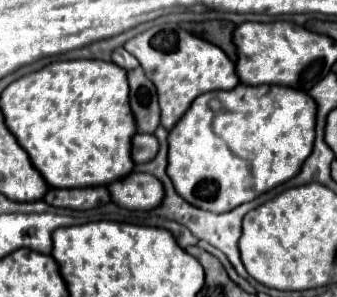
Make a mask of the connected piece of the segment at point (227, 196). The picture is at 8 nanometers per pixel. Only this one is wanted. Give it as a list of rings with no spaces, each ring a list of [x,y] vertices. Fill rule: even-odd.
[[[237,85],[231,91],[211,91],[199,95],[169,131],[167,175],[173,181],[175,191],[187,203],[211,213],[227,213],[299,173],[303,161],[311,153],[313,139],[315,101],[311,101],[307,93],[297,93],[295,89],[277,85]]]

